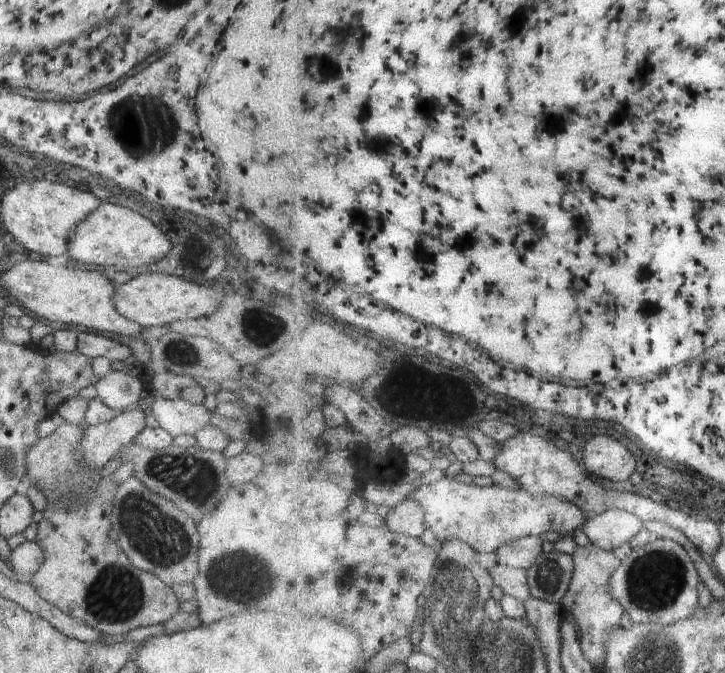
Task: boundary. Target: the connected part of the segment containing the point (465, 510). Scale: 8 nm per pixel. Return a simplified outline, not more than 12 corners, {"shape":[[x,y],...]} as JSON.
{"shape":[[444,477],[412,491],[439,546],[478,553],[550,530],[580,507],[520,488]]}

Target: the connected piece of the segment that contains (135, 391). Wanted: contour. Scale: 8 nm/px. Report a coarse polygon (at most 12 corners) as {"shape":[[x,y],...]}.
{"shape":[[113,370],[94,386],[97,402],[116,414],[149,392],[139,379]]}

